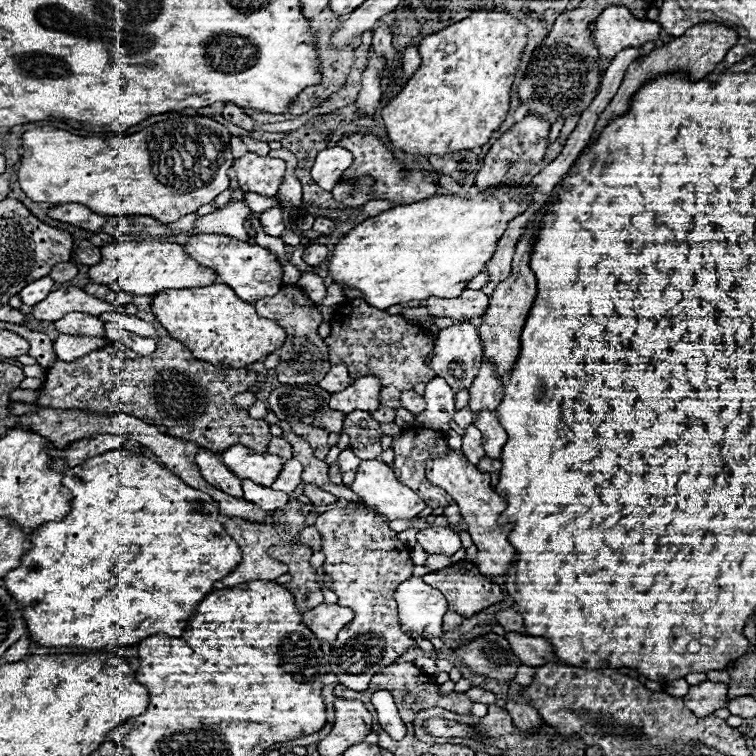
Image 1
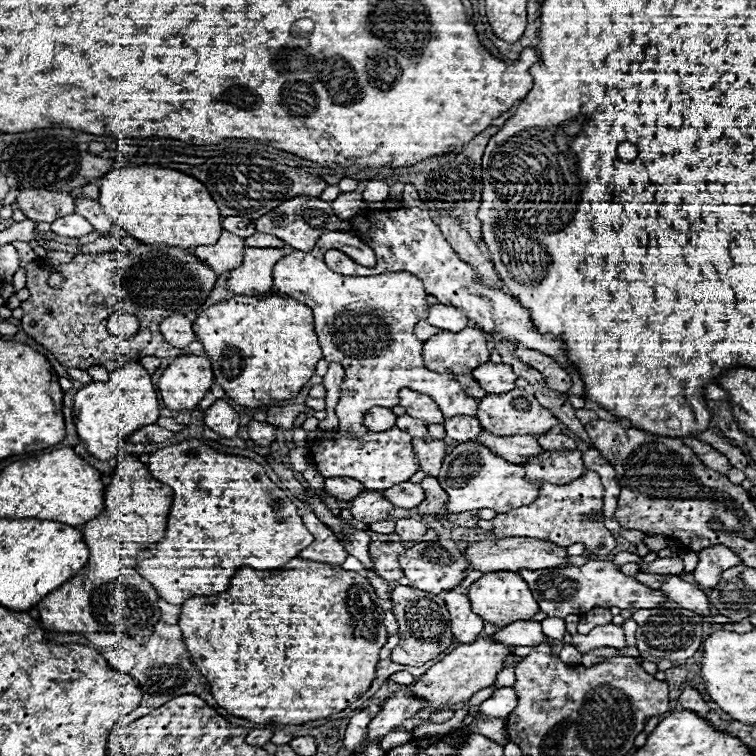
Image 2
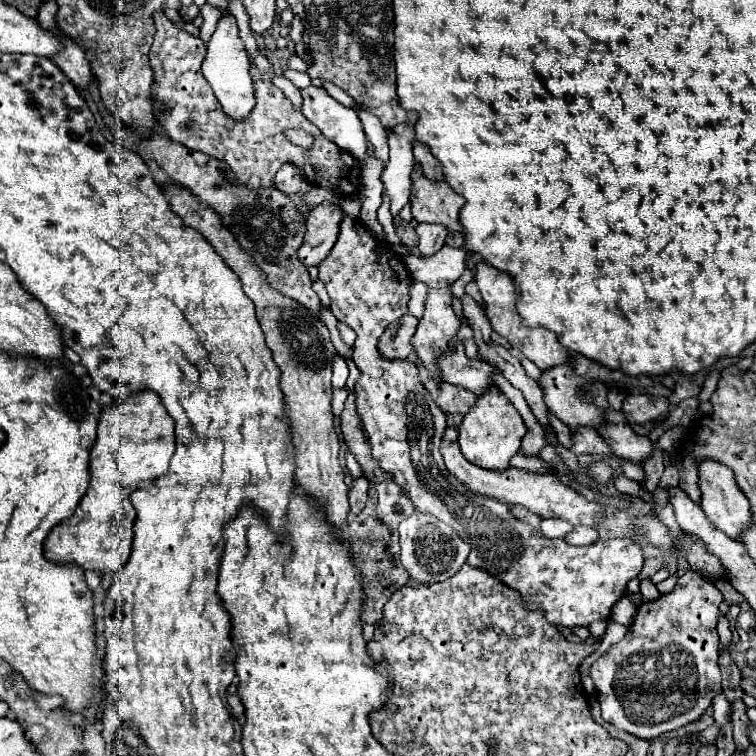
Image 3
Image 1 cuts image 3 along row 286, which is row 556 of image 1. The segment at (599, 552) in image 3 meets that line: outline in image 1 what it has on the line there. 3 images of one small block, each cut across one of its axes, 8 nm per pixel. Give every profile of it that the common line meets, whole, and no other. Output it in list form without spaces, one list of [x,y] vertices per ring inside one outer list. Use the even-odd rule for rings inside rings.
[[[338,508],[320,514],[314,526],[322,534],[322,552],[326,554],[324,572],[334,578],[334,592],[340,596],[338,602],[356,612],[354,620],[338,632],[330,666],[340,684],[364,692],[376,672],[394,664],[412,646],[412,640],[406,640],[400,628],[394,592],[398,584],[410,580],[416,564],[410,560],[410,546],[400,542],[396,532],[376,512]]]

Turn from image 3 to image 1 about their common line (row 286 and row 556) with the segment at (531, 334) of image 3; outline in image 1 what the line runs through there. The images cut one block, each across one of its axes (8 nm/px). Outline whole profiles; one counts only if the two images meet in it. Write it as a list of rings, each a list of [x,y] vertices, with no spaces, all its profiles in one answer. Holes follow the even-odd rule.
[[[450,450],[446,458],[430,460],[426,464],[426,476],[432,484],[446,490],[456,500],[456,504],[460,506],[460,514],[464,516],[464,524],[468,528],[468,534],[472,536],[472,540],[478,548],[478,558],[476,558],[478,570],[486,578],[506,576],[508,570],[512,568],[512,562],[514,562],[514,556],[516,556],[514,546],[508,542],[508,534],[510,534],[514,524],[507,523],[502,526],[498,524],[498,518],[504,512],[506,502],[504,502],[502,496],[498,496],[492,490],[490,474],[482,474],[478,468],[474,468],[470,462],[466,462],[460,452]]]

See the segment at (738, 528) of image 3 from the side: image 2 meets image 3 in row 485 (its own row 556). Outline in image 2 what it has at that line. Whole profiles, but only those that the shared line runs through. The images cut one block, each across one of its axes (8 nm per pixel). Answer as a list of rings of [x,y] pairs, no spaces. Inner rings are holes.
[[[726,546],[706,548],[698,552],[698,556],[700,556],[700,562],[692,574],[702,588],[714,588],[724,570],[734,568],[736,564],[742,564],[738,556],[734,556],[734,552]]]

